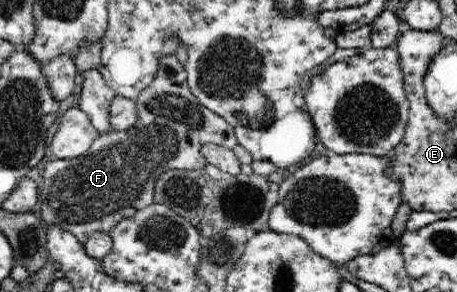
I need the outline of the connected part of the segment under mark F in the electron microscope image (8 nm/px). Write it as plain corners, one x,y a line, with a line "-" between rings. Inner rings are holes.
175,54
173,55
162,55
159,60
158,70
153,78
153,81
139,95
134,99
137,106
138,119
135,124
127,128
122,132
115,132
114,130
97,136
92,141
91,147
82,155
72,159
57,159
55,161
48,161
45,163
45,169
43,169
43,187
39,187
39,203
41,203
42,212
41,218
49,227
51,225
57,225
61,230
71,233
77,240
84,244
88,238
96,232
109,232
119,225
119,221
127,219
135,215
135,213
146,209
149,205
154,203
154,185
155,180
166,171
169,170
203,170
205,167
206,159
200,153
200,149
203,144
214,143
222,145
227,149
232,150
238,144
236,133
234,129
223,119
219,117
219,114
213,113
210,109
205,108
199,103
199,100
195,97
194,93
191,93
190,86
187,85
187,72
186,66
179,64
179,60

